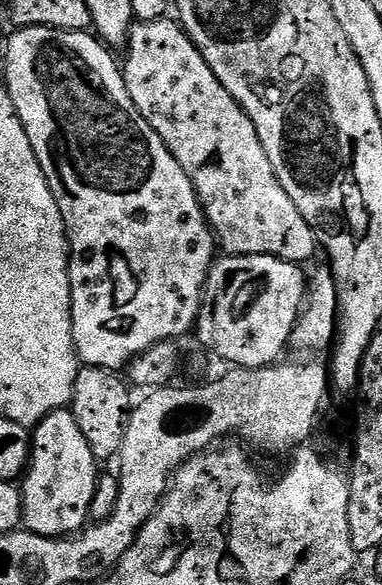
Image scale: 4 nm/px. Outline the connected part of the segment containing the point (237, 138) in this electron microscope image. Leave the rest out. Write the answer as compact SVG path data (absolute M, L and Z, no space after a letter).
M171 17L152 23L136 22L127 38L125 54L127 60L122 60L121 70L129 97L133 97L133 105L137 105L141 117L145 117L161 141L165 141L177 165L185 169L199 194L199 204L203 206L215 238L221 241L222 250L229 255L276 255L296 265L306 264L306 259L317 251L315 232L305 217L301 217L289 193L281 189L281 181L277 181L273 165L269 165L269 157L265 157L265 149L257 137L257 129L253 129L253 121L249 121L225 85L217 81L213 69L209 69L205 57L201 57L182 26Z

